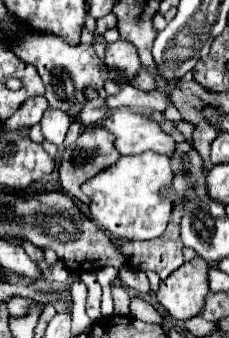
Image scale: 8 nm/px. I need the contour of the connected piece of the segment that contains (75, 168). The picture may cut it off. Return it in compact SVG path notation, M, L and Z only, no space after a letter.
M98 126L86 128L74 146L64 150L64 158L58 170L64 192L72 194L84 204L90 204L90 198L80 190L82 184L90 180L90 176L102 172L102 168L116 164L120 156L122 154L114 150L114 136L110 136L110 132Z

